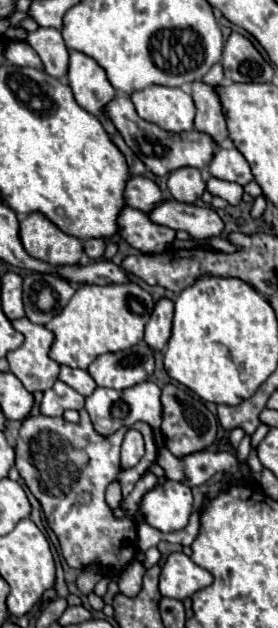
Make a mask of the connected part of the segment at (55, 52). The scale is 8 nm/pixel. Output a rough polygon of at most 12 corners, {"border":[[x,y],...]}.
{"border":[[39,26],[27,42],[49,76],[67,74],[69,52],[57,28]]}

